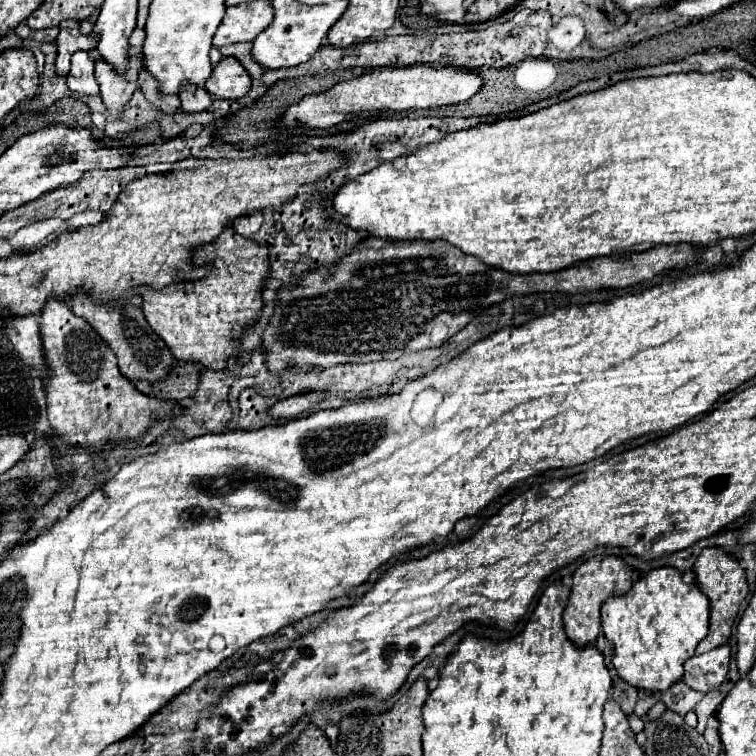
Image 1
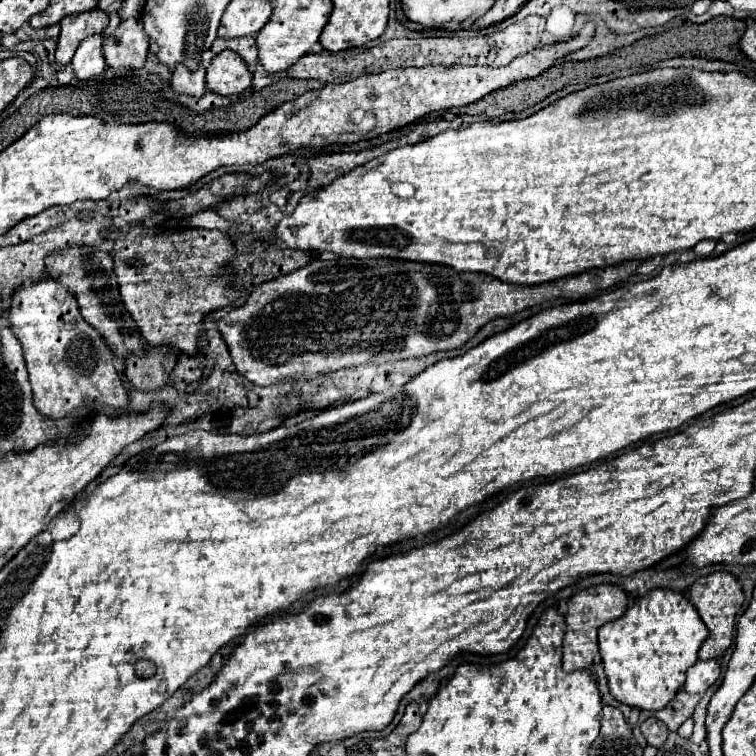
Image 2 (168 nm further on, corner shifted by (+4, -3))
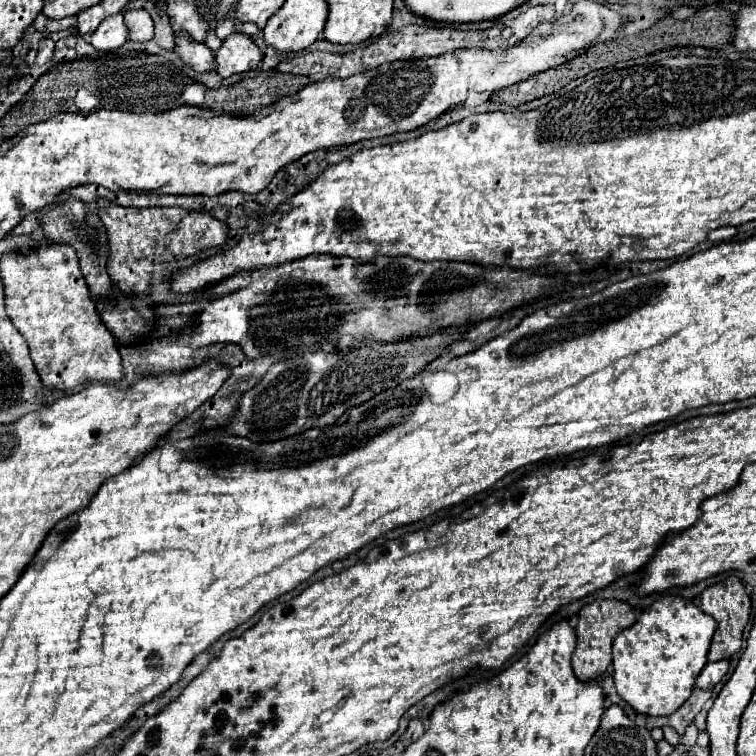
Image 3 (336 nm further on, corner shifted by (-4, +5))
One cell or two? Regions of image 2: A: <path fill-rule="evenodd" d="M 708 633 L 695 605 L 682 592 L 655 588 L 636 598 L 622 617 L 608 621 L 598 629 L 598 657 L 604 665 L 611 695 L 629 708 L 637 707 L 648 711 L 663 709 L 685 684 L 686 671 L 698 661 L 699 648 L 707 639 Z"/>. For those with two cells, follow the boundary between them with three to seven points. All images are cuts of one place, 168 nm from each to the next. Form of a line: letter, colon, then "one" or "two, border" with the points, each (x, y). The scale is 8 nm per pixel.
A: one

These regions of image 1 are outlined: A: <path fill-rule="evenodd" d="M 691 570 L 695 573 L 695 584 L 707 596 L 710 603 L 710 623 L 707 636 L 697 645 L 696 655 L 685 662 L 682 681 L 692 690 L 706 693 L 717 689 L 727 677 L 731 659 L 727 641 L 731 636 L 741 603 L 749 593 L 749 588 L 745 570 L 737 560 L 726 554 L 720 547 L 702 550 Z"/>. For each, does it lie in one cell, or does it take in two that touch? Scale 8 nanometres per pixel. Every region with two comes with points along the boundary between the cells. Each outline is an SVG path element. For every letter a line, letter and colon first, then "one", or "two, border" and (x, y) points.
A: two, border (726, 644), (718, 645), (709, 651), (696, 654)

